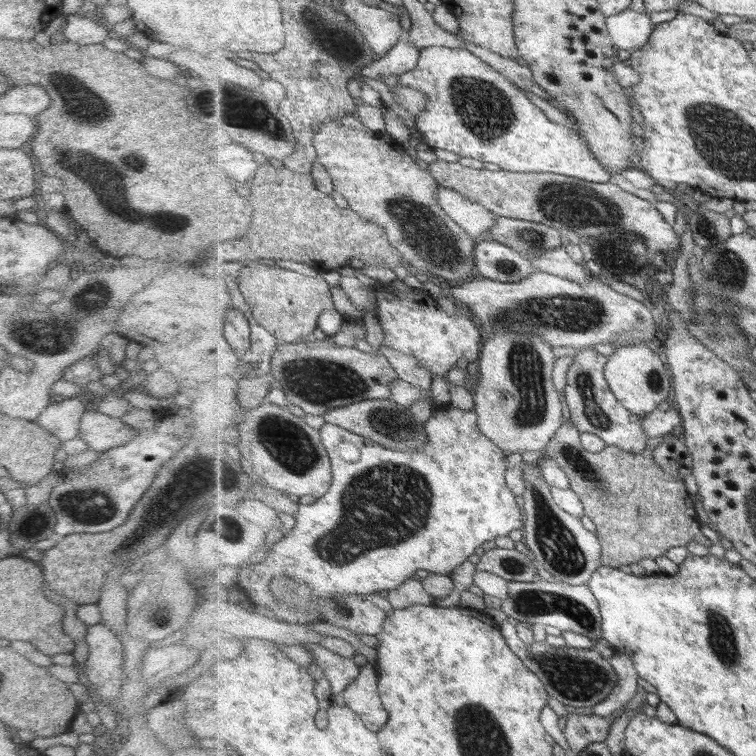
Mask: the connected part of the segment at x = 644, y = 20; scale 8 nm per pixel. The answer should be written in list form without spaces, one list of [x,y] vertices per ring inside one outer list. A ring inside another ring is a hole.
[[[629,8],[608,17],[608,28],[617,48],[633,52],[643,49],[650,42],[655,25],[649,13]]]

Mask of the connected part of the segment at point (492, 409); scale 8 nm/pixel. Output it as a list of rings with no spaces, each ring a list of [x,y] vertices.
[[[514,332],[513,335],[495,335],[484,341],[478,362],[480,378],[475,390],[474,410],[479,415],[477,424],[480,425],[481,431],[506,454],[535,450],[544,453],[557,430],[563,426],[563,402],[559,396],[560,392],[557,392],[553,384],[555,360],[557,358],[553,354],[553,345],[539,335]]]

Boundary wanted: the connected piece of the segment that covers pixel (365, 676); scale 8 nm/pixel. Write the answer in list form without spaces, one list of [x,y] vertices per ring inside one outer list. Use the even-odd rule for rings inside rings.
[[[370,663],[359,666],[359,676],[340,695],[344,705],[361,716],[367,729],[378,733],[390,720],[381,700],[381,680]]]

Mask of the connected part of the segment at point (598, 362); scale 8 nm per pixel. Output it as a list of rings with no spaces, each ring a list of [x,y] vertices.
[[[597,348],[578,352],[568,367],[564,398],[570,412],[570,419],[582,433],[599,435],[608,447],[619,447],[631,453],[641,453],[649,444],[649,436],[643,430],[642,416],[633,414],[615,396],[609,387],[605,369],[609,357],[599,353]]]

